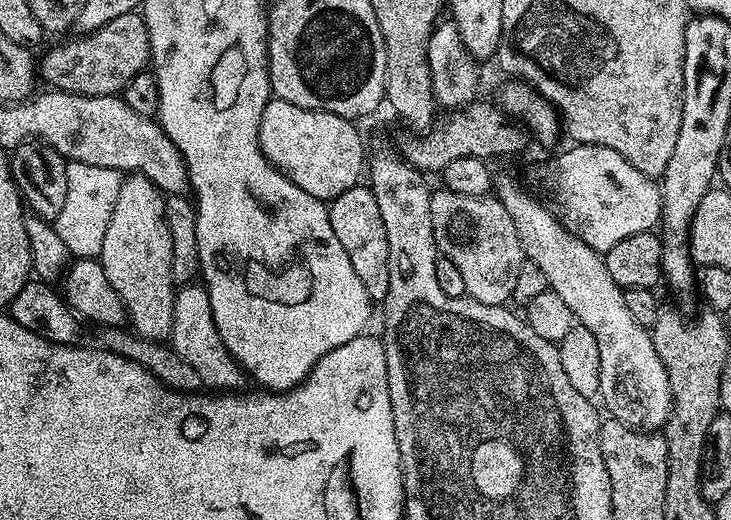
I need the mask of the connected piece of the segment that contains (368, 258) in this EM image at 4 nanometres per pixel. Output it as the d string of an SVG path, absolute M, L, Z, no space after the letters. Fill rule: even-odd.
M357 186L338 194L328 204L330 230L338 237L342 250L350 258L350 266L358 273L366 294L373 302L383 302L390 290L390 252L386 247L386 226L382 226L382 213L378 211L378 202L374 199L372 189Z

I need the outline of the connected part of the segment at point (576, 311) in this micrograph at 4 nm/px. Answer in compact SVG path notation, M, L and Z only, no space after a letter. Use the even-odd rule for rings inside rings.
M495 177L494 195L506 208L506 214L510 214L510 222L514 222L525 260L534 262L534 266L542 270L545 285L570 306L573 321L594 334L600 363L598 400L602 408L604 403L603 411L641 432L663 429L672 409L666 368L658 358L658 350L654 350L651 331L638 326L630 315L623 291L618 282L610 278L603 255L567 232L543 203L540 205L538 201L523 196L506 177Z

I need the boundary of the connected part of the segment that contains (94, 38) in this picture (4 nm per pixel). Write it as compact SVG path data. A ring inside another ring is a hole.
M139 11L127 12L114 18L114 22L106 22L98 30L86 32L75 37L77 40L68 40L65 44L56 44L41 59L38 64L38 76L44 80L49 89L57 92L73 92L83 96L114 96L123 93L124 87L140 72L149 67L152 55L150 54L150 34L146 30L146 22Z

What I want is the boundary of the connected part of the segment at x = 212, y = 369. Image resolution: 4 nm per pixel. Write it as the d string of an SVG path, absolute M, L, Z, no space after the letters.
M200 284L183 285L176 291L174 316L171 318L170 347L187 364L194 367L205 387L220 392L236 392L248 380L243 368L226 350L214 324L209 294Z

